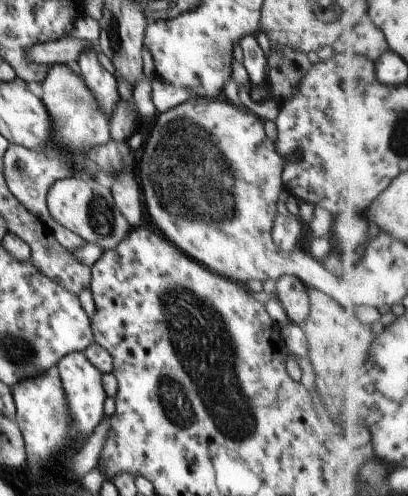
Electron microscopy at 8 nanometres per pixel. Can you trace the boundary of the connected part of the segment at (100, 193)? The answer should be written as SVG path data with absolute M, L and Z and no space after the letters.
M70 177L56 180L47 191L45 204L55 222L104 252L116 247L132 228L115 206L107 184L98 179Z

